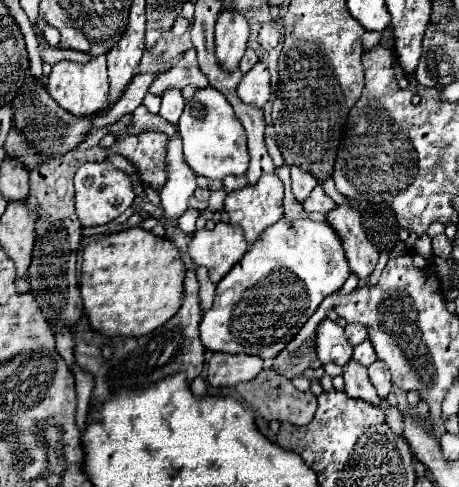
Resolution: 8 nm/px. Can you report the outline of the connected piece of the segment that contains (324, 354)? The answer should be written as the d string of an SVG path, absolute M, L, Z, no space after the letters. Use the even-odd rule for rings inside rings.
M332 320L320 322L316 330L316 354L322 364L336 362L338 366L344 366L348 358L352 358L352 346L348 344L344 336L344 328Z

